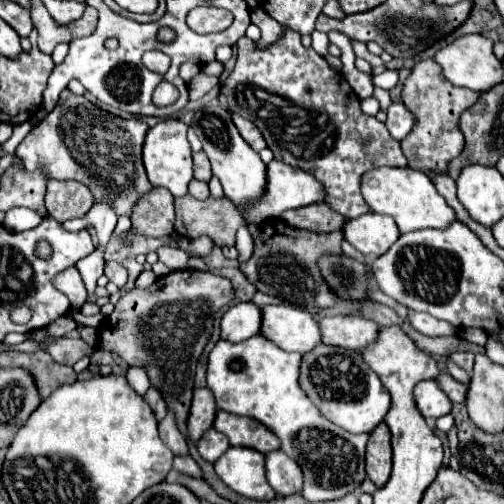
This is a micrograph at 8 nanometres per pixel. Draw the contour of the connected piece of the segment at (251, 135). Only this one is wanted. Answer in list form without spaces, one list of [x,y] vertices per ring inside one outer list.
[[[232,114],[232,120],[234,120],[234,124],[236,124],[236,128],[240,130],[240,134],[242,134],[242,138],[252,146],[252,150],[256,150],[256,152],[260,152],[262,148],[266,148],[266,142],[264,142],[264,138],[262,138],[262,134],[260,134],[260,130],[250,122],[250,120],[246,120],[246,118],[240,118],[238,114]]]

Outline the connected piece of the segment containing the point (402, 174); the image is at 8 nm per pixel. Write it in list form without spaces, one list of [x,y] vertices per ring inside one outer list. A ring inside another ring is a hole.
[[[380,166],[362,176],[362,196],[372,212],[392,216],[400,232],[412,232],[420,228],[444,228],[450,220],[456,218],[456,212],[446,204],[446,200],[436,192],[430,178],[414,170],[410,166],[406,168],[388,168]]]

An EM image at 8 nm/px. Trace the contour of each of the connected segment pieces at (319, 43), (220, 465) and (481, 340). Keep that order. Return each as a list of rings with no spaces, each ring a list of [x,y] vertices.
[[[315,30],[312,33],[312,39],[314,42],[312,42],[311,47],[318,54],[325,57],[329,53],[328,52],[329,39],[327,34]]]
[[[240,446],[228,448],[214,462],[214,470],[228,488],[246,498],[272,500],[276,496],[266,482],[264,456],[258,450],[248,450]]]
[[[466,328],[466,330],[462,330],[458,336],[480,346],[484,346],[488,339],[488,334],[486,334],[482,328]]]

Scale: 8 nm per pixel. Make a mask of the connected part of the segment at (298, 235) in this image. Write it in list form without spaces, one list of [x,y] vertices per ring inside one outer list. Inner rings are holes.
[[[268,218],[258,228],[260,230],[254,236],[254,254],[248,260],[248,264],[242,264],[242,274],[248,278],[250,284],[256,286],[256,290],[288,300],[294,306],[304,308],[304,310],[330,308],[342,300],[328,286],[328,282],[324,280],[318,268],[320,256],[342,254],[342,232],[340,230],[330,232],[330,234],[316,234],[316,232],[290,226],[280,218]]]

